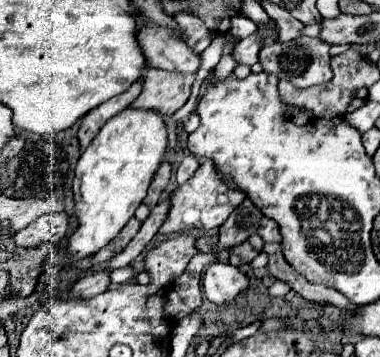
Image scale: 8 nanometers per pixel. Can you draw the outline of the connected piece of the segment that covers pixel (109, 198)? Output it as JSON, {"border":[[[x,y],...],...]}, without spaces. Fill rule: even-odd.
{"border":[[[125,108],[121,114],[115,114],[109,122],[105,122],[81,154],[75,168],[72,190],[79,228],[69,238],[69,264],[95,254],[119,234],[147,196],[155,170],[161,166],[167,152],[167,144],[165,118],[151,110]]]}

